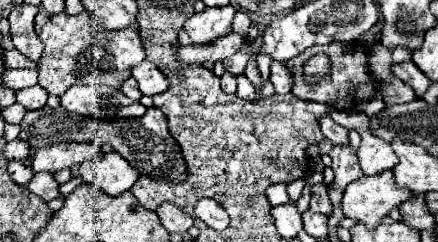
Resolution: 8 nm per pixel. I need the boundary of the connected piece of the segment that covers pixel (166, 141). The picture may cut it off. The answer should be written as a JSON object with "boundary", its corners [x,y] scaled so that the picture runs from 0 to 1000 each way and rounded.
{"boundary":[[[96,442],[82,459],[59,459],[46,525],[50,525],[46,574],[64,583],[73,616],[105,607],[137,583],[205,583],[219,599],[247,591],[292,674],[301,674],[301,690],[311,690],[324,731],[338,723],[370,756],[406,756],[411,740],[416,748],[425,740],[425,665],[416,649],[416,616],[402,591],[402,574],[388,558],[379,475],[356,442],[338,442],[333,475],[320,492],[265,492],[265,500],[183,492],[178,475],[146,459],[146,442],[132,450]]]}

